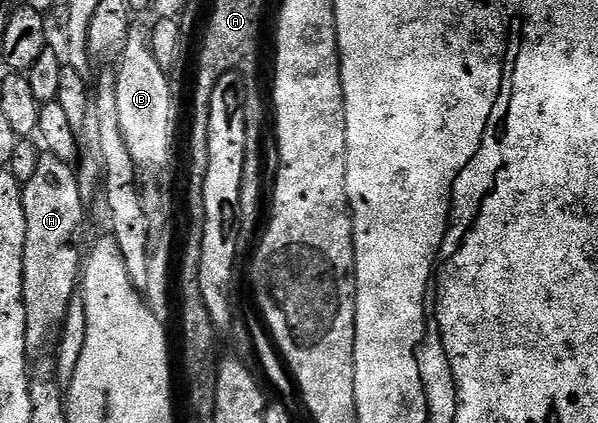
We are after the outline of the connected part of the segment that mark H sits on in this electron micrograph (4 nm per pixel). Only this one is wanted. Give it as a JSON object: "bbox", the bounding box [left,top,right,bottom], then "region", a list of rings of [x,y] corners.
{"bbox":[20,153,86,357],"region":[[[47,153],[41,154],[37,161],[37,168],[34,171],[28,183],[23,184],[20,192],[22,197],[22,209],[26,213],[26,245],[24,246],[24,264],[22,265],[22,285],[24,286],[24,308],[26,309],[26,349],[29,356],[40,357],[44,350],[48,347],[48,342],[53,342],[54,336],[61,330],[61,324],[64,322],[64,317],[67,315],[68,305],[77,294],[78,280],[82,275],[82,251],[76,247],[72,247],[72,242],[76,239],[76,234],[80,231],[80,226],[84,223],[84,211],[86,211],[86,204],[82,201],[79,193],[79,181],[77,179],[77,172],[74,170],[73,164],[63,163],[58,157],[49,155]]]}

